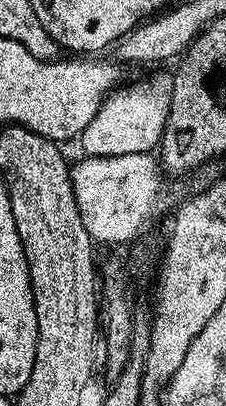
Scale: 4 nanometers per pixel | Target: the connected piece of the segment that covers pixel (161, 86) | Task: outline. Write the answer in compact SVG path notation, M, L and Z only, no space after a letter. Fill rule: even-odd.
M173 74L154 75L151 79L134 83L131 87L115 89L107 95L96 117L82 130L80 144L87 156L127 155L150 153L159 146L162 131L169 117L173 91Z

